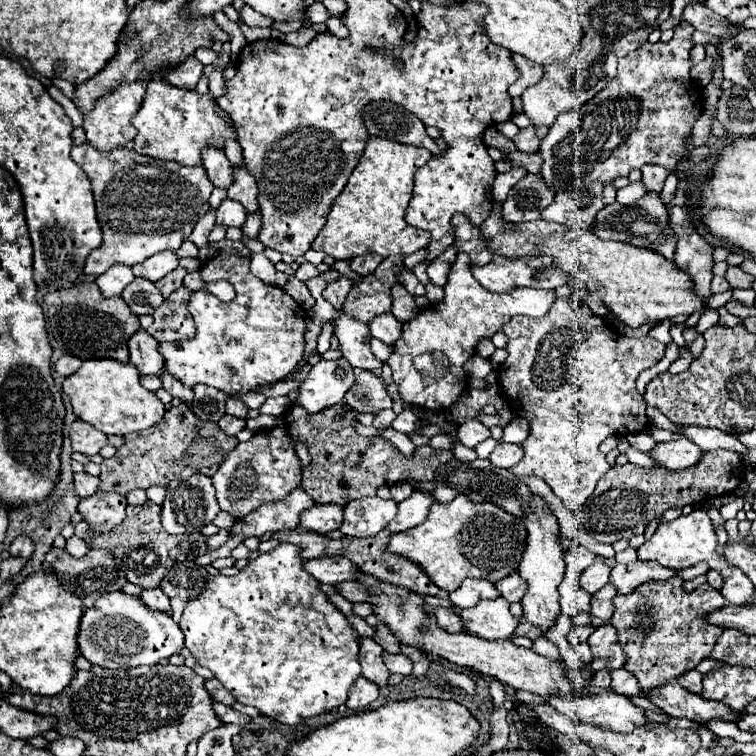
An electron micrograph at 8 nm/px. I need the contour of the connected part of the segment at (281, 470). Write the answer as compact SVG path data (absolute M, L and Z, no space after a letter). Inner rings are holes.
M272 427L264 433L254 435L246 443L238 443L236 449L228 453L220 469L212 475L218 505L222 511L228 511L234 519L248 515L262 503L280 501L300 485L300 479L302 479L300 459L284 427ZM260 439L266 439L268 445L262 445Z

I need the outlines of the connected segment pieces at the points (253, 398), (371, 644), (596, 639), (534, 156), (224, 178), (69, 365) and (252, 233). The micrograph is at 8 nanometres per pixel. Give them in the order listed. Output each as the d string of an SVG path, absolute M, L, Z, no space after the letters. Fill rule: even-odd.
M249 392L239 397L242 402L249 408L249 409L258 409L262 403L267 399L265 395L261 393L252 393Z
M368 637L360 639L360 663L362 663L362 675L376 683L378 687L386 687L388 685L388 669L382 663L382 647Z
M600 625L596 631L588 637L594 661L592 669L616 669L622 667L626 661L626 651L618 641L618 633L612 625Z
M514 151L514 153L510 153L510 159L512 159L512 163L520 163L520 165L524 165L530 173L538 173L540 171L540 165L542 165L542 157L540 157L540 153L520 153L520 151Z
M204 149L204 161L208 179L214 183L214 187L228 189L232 183L232 165L224 153L224 149Z
M62 355L58 361L56 361L56 371L62 375L62 377L68 377L72 373L76 373L80 369L82 361L78 357L72 357L72 355Z
M258 209L258 213L252 213L252 217L246 219L244 229L242 229L244 235L246 237L256 237L258 231L260 231L260 221L262 221L262 217L260 217L260 209Z

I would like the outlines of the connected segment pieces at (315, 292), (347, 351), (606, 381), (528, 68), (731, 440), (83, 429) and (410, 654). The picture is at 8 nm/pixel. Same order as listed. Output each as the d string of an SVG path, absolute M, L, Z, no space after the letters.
M330 269L328 273L322 273L322 275L314 277L312 281L306 281L306 287L310 289L312 297L314 297L314 299L318 299L318 297L322 297L322 291L324 291L324 287L326 287L330 281L338 279L338 277L340 277L340 275L338 275L334 269Z
M336 311L334 315L334 335L340 341L344 359L352 367L362 367L376 371L382 367L382 361L378 361L370 351L370 329L368 325L354 325L350 327L348 313Z
M570 297L556 299L550 311L540 319L526 315L512 317L504 325L504 333L508 335L508 359L500 367L498 379L512 413L516 417L526 417L530 423L530 435L522 443L524 459L510 471L514 475L536 475L544 479L552 493L560 497L562 505L577 514L594 493L600 477L610 469L606 455L600 453L598 445L608 435L640 433L650 425L646 403L636 389L636 377L664 357L666 345L652 337L624 337L612 325L606 325L602 317L594 315L588 305L576 309Z
M514 55L512 59L514 59L514 63L516 63L518 71L520 71L520 77L518 77L518 81L508 89L508 93L510 93L512 97L520 97L520 95L524 93L524 89L528 89L530 85L536 85L536 83L542 79L544 71L542 71L542 65L536 65L534 61L528 61L528 59L520 57L520 55Z
M690 425L684 429L684 435L688 439L692 439L700 449L704 451L712 451L712 449L732 449L736 451L744 463L746 463L746 469L752 469L752 463L746 461L746 447L740 443L740 439L736 435L730 435L730 433L724 433L720 429L712 429L712 427L700 427L700 425Z
M74 421L70 427L70 439L74 451L86 453L86 455L96 455L104 445L108 445L106 433L100 433L98 429L92 429L92 425L84 421Z
M402 645L402 653L404 653L408 659L412 659L412 663L414 663L412 675L414 675L414 677L424 677L426 671L428 671L428 667L430 667L430 661L428 661L426 653L420 651L420 649L416 649L416 647L412 647L412 645Z

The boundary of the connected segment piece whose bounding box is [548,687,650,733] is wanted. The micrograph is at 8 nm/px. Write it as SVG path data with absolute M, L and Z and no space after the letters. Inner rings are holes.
M594 687L590 697L584 695L584 693L574 693L574 695L558 697L558 699L548 699L548 703L554 709L558 709L558 713L564 713L572 721L588 723L588 725L602 727L602 729L612 729L616 733L630 733L632 729L640 729L640 727L648 727L650 725L650 719L646 717L646 711L642 707L634 705L624 695L618 695L618 693L608 691L608 689L600 689L600 687Z

